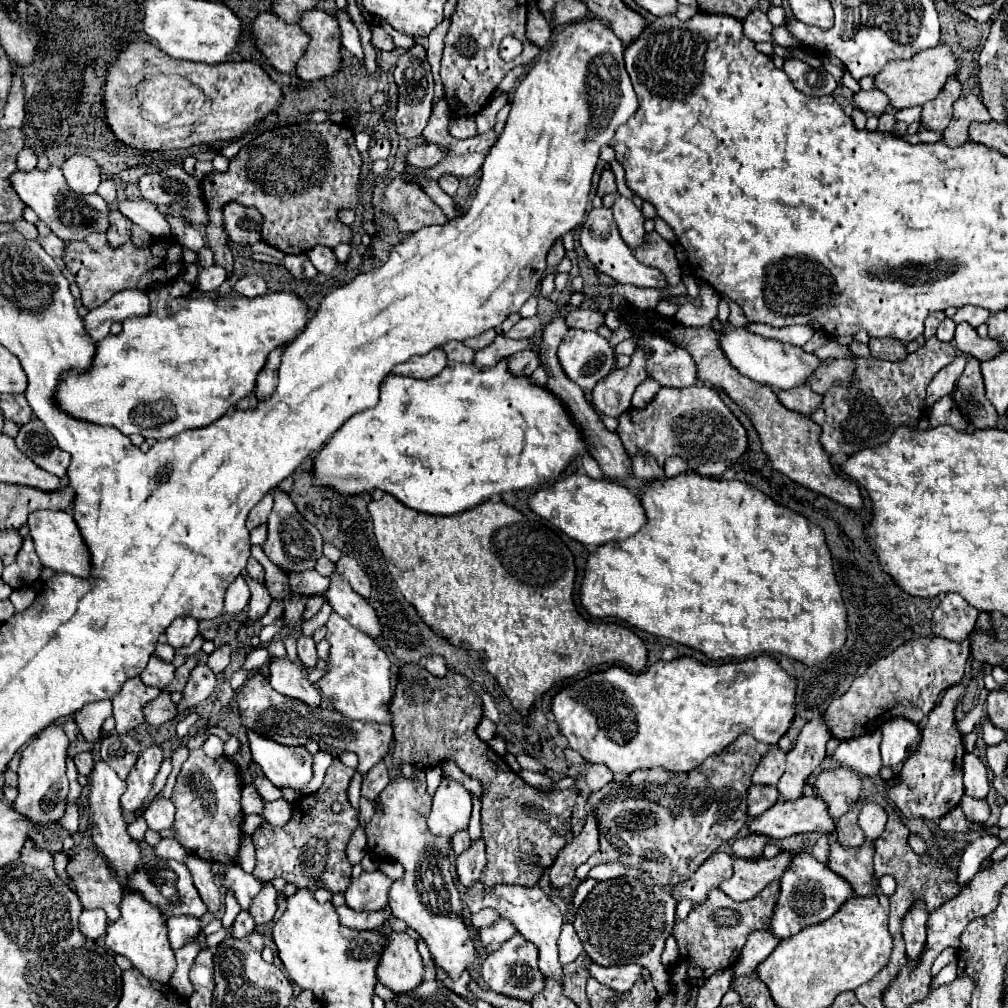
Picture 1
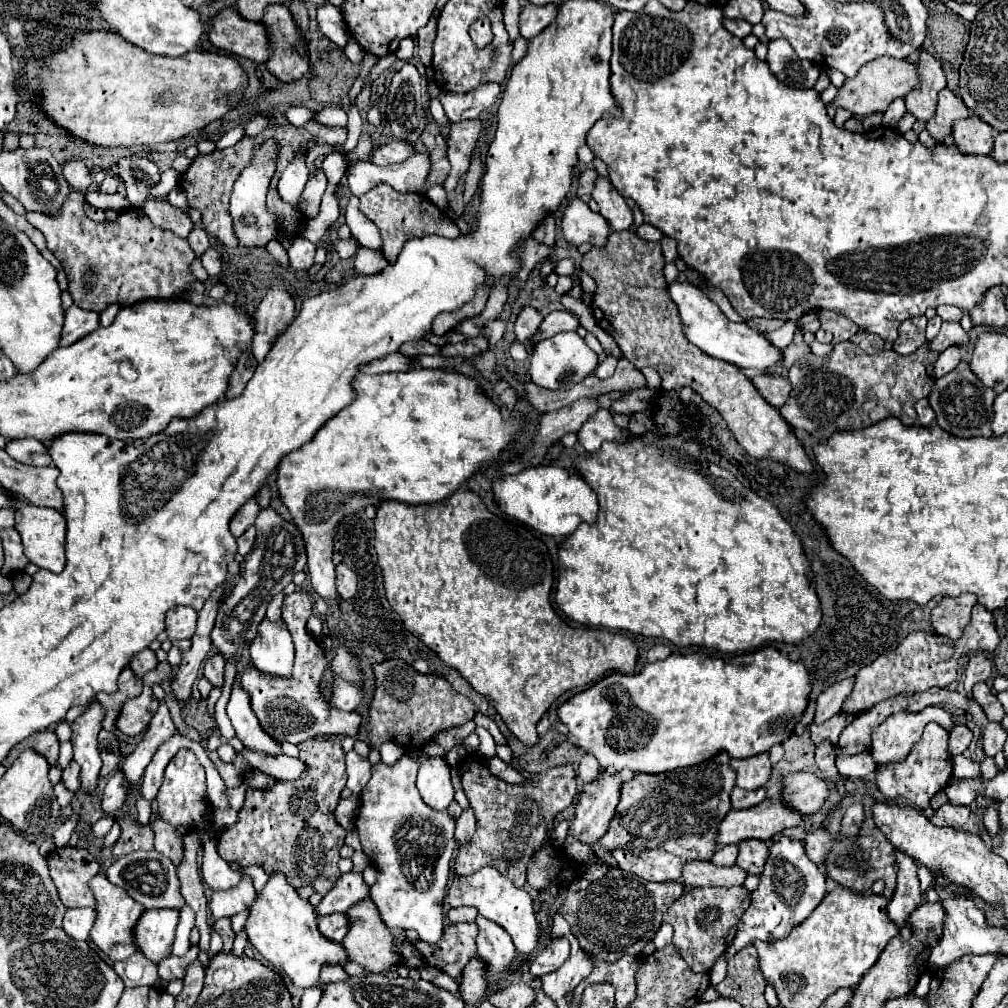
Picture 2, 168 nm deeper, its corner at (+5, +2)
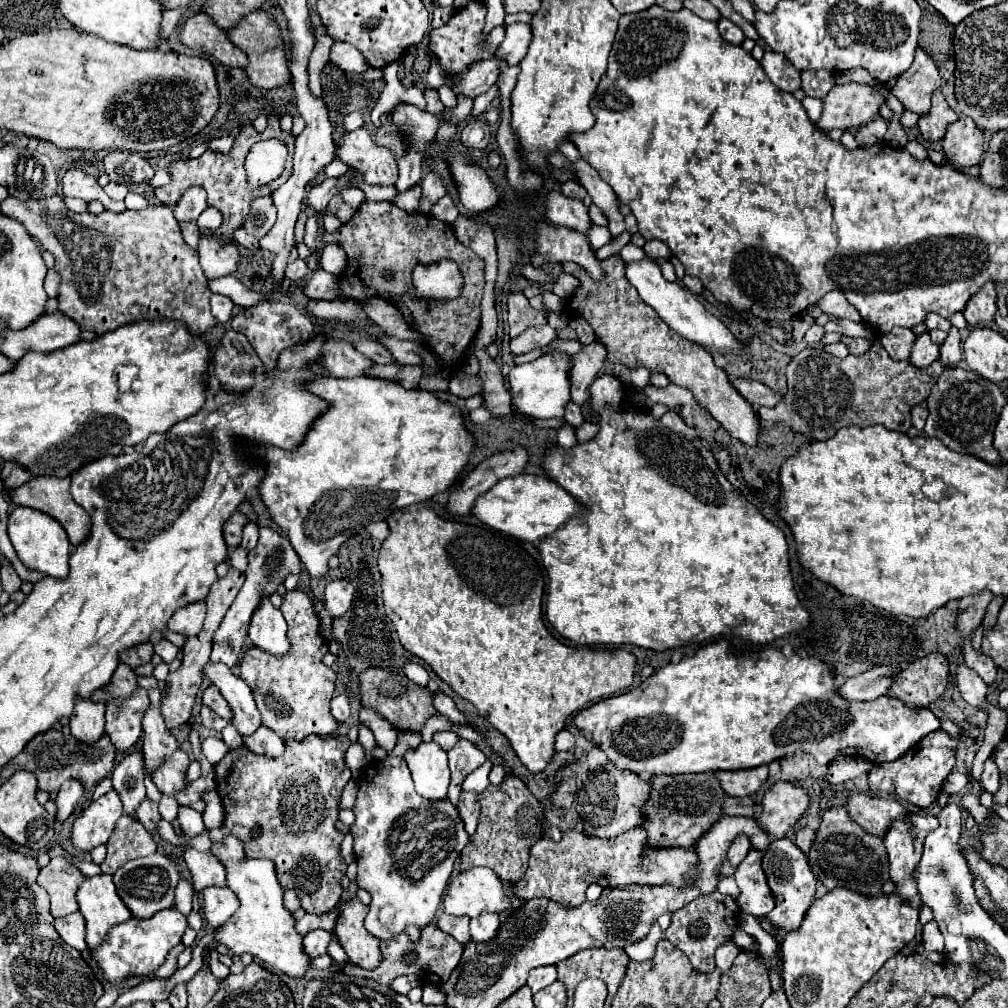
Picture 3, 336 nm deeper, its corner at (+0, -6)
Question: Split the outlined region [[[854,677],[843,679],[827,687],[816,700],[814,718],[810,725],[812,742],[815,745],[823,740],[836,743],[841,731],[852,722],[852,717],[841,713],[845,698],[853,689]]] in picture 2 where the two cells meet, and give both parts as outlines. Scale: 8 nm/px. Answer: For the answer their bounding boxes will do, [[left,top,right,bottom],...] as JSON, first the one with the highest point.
[[812,677,854,724],[811,713,853,745]]

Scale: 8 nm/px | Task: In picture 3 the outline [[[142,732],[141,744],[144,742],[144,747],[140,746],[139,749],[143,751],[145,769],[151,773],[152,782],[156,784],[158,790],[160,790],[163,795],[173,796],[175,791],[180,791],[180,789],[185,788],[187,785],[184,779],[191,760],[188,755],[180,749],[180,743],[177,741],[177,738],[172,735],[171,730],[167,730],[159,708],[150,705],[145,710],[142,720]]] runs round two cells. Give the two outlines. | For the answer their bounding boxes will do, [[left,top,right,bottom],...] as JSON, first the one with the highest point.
[[139,705,180,773],[151,749,190,796]]

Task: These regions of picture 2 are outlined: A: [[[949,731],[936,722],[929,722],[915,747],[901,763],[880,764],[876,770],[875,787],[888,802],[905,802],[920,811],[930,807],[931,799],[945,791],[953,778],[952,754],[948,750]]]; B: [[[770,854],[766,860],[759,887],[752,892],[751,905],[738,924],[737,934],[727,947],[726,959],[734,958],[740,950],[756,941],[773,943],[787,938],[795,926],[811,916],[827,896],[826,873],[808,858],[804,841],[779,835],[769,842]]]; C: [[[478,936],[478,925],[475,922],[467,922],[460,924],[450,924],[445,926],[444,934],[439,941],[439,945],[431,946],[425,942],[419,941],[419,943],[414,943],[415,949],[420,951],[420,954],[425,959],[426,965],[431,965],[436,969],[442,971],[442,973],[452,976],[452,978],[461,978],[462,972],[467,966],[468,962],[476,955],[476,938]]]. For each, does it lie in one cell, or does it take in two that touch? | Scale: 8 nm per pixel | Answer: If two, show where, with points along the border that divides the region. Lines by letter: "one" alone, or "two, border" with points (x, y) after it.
A: one
B: one
C: one

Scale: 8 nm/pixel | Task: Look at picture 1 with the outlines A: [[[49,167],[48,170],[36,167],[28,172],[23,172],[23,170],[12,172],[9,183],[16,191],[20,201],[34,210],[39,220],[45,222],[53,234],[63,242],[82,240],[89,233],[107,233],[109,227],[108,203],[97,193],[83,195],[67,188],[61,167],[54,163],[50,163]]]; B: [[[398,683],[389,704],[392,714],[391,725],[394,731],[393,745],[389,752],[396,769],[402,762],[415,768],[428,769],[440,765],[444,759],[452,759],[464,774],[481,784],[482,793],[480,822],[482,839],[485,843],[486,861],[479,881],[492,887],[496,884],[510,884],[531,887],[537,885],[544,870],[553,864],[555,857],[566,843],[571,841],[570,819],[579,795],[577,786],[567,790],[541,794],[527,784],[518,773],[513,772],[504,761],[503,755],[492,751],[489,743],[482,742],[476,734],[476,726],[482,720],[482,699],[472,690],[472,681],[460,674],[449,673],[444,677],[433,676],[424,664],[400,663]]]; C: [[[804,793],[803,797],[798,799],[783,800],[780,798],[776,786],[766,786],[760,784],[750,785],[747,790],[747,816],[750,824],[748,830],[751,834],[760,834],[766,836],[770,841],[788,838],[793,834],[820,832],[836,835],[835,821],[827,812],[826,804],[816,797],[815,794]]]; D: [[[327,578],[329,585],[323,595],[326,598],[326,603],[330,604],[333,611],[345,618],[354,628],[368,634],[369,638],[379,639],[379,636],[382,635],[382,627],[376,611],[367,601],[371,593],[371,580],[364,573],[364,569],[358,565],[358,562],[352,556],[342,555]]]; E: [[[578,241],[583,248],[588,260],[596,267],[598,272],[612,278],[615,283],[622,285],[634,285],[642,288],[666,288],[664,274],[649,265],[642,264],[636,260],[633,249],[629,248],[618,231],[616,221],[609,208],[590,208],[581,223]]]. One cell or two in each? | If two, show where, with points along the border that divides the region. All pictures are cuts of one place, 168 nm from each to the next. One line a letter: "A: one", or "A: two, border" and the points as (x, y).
A: one
B: one
C: two, border (780, 798), (765, 811), (750, 820)
D: two, border (335, 566), (336, 570), (351, 588), (366, 599)
E: one

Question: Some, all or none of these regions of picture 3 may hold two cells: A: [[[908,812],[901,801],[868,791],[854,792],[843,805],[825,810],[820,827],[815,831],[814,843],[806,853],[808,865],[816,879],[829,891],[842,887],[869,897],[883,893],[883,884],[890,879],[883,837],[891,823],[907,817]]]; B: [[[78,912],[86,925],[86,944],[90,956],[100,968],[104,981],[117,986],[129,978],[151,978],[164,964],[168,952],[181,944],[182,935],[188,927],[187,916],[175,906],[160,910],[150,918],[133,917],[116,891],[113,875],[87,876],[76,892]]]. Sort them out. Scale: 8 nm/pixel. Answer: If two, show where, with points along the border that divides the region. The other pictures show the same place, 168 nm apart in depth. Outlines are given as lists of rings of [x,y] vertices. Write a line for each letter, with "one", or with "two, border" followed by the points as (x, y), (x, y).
A: two, border (843, 805), (847, 813), (864, 830), (879, 835), (882, 838)
B: two, border (132, 917), (116, 923), (105, 934), (102, 941), (91, 949)

